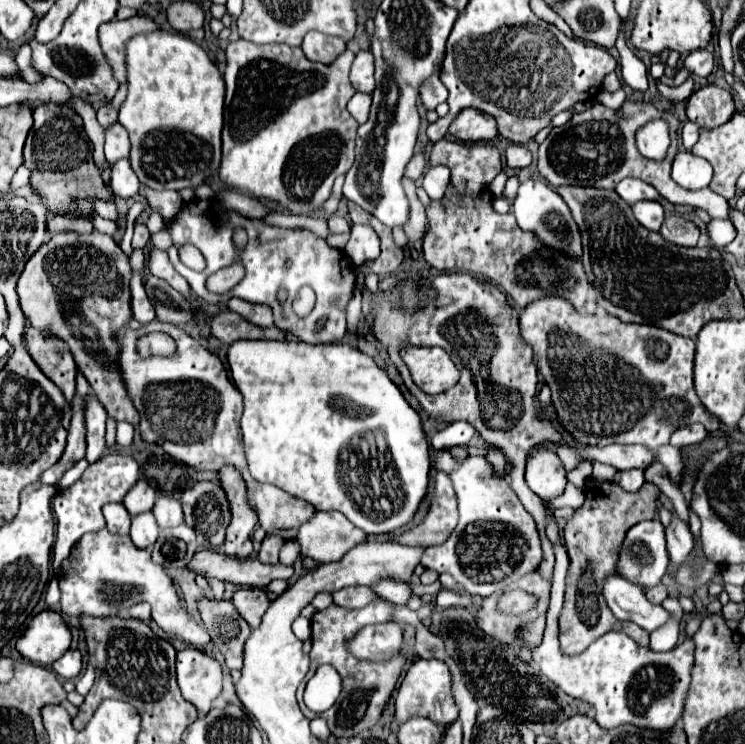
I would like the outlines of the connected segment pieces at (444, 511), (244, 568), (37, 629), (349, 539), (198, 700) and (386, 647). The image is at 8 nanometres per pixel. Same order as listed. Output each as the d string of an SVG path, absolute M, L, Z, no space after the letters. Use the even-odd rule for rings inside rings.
M438 471L434 477L434 497L430 503L428 517L418 527L406 531L404 535L394 535L392 541L422 547L440 545L456 529L456 523L458 523L458 511L452 481L448 479L446 473Z
M208 549L198 551L190 561L188 569L192 573L200 573L200 575L208 575L224 581L228 579L230 583L248 585L248 587L266 587L274 579L290 579L294 575L294 569L282 563L264 565L256 557L236 559Z
M56 611L38 613L24 635L16 641L16 649L22 657L38 665L52 665L70 647L70 629Z
M318 511L300 527L300 553L318 563L340 561L352 547L366 541L366 533L356 529L340 511Z
M192 647L178 651L176 657L178 685L186 701L204 717L212 709L212 701L222 693L222 667L220 663Z
M396 619L362 627L350 641L348 651L360 661L388 661L398 655L404 639L404 625Z

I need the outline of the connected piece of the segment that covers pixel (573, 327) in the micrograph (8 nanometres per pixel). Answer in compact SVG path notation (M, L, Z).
M546 297L530 303L526 309L520 313L520 333L522 337L532 345L534 349L534 363L538 371L544 375L544 381L552 389L552 403L556 411L556 421L582 445L592 445L592 447L604 447L610 443L640 443L648 447L650 451L656 451L660 445L666 445L670 441L670 435L676 431L676 427L684 427L690 423L702 423L707 431L718 431L720 421L706 411L706 407L700 403L696 391L694 391L694 341L690 337L682 337L676 333L670 333L662 327L654 325L636 325L636 323L622 323L620 319L612 315L586 315L578 313L566 299L562 297Z

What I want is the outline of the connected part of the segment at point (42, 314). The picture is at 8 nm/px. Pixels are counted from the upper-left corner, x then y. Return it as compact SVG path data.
M62 231L50 237L26 263L20 281L18 281L18 297L20 307L36 329L48 329L56 337L68 343L78 369L84 373L84 377L90 381L94 395L104 405L108 417L116 421L126 421L130 425L138 425L138 411L134 409L132 401L126 395L126 389L122 385L122 377L118 371L118 347L112 339L116 331L124 325L128 325L132 317L130 309L130 263L128 255L116 245L116 241L110 235L104 233L76 233L76 231Z

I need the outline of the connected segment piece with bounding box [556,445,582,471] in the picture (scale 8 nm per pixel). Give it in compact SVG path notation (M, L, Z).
M566 445L558 447L556 453L558 453L560 461L564 463L564 467L566 467L568 471L572 471L572 467L576 467L576 463L582 461L582 457L578 455L578 451L576 451L576 449L570 449L570 447L566 447Z

